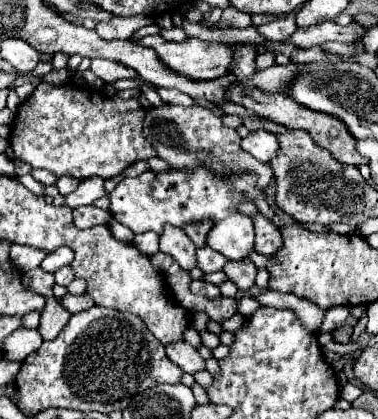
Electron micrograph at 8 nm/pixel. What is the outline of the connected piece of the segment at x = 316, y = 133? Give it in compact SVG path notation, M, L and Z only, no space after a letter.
M233 86L231 90L227 90L225 94L231 102L235 104L241 104L245 106L247 110L251 110L253 114L261 116L261 118L267 118L275 124L281 124L285 128L291 128L291 130L305 130L313 142L325 150L331 152L331 156L341 162L341 164L351 164L351 166L359 166L359 160L361 156L357 154L357 150L353 148L353 142L355 138L349 136L349 130L345 130L345 126L341 126L341 122L337 122L337 118L329 118L327 114L317 114L315 110L305 110L303 106L297 106L297 102L293 102L291 98L283 96L283 94L269 94L269 92L263 92L261 88L241 88L241 86Z

